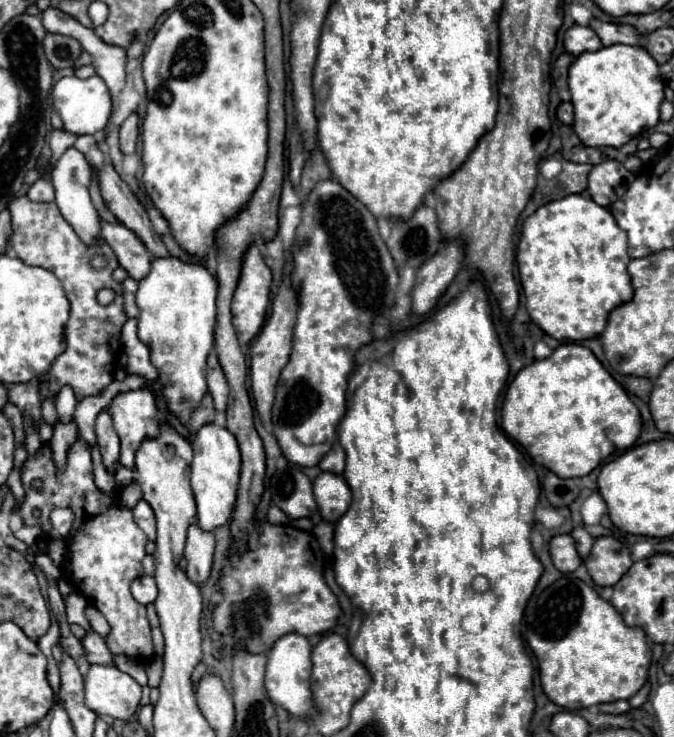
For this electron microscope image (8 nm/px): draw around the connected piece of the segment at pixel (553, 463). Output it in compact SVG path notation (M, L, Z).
M560 344L548 358L544 358L544 360L534 360L532 364L524 366L524 368L516 374L516 378L512 380L512 384L510 384L508 392L506 392L504 406L502 406L502 428L506 430L506 434L512 436L518 444L522 444L524 450L530 454L530 458L532 458L536 464L548 468L550 472L554 472L556 476L562 476L562 478L580 478L580 476L586 476L586 474L590 474L602 460L606 460L610 454L614 454L614 452L618 452L618 450L621 452L632 448L634 442L636 442L636 438L640 436L641 427L642 419L640 412L638 412L638 408L634 406L634 402L628 398L628 394L624 392L624 388L608 374L608 370L600 364L600 360L592 354L592 350L588 350L586 346L580 346L580 344Z

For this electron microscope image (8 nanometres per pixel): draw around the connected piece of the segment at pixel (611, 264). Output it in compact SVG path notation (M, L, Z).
M570 194L562 200L548 202L524 220L516 262L530 318L556 340L578 342L600 336L610 312L632 300L632 284L626 272L630 262L626 252L626 232L618 228L608 208L602 208L594 204L594 200L580 194Z

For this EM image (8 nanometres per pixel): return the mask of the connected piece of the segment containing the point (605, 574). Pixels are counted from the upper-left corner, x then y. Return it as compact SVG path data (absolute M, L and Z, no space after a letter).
M602 536L596 538L592 552L584 564L598 586L614 586L630 570L632 558L628 548L616 538Z

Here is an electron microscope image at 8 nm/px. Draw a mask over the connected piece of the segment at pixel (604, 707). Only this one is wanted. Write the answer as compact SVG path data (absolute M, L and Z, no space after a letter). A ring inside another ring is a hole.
M618 700L618 702L610 702L610 704L598 704L598 710L606 712L606 714L626 714L630 710L630 706L626 700Z

